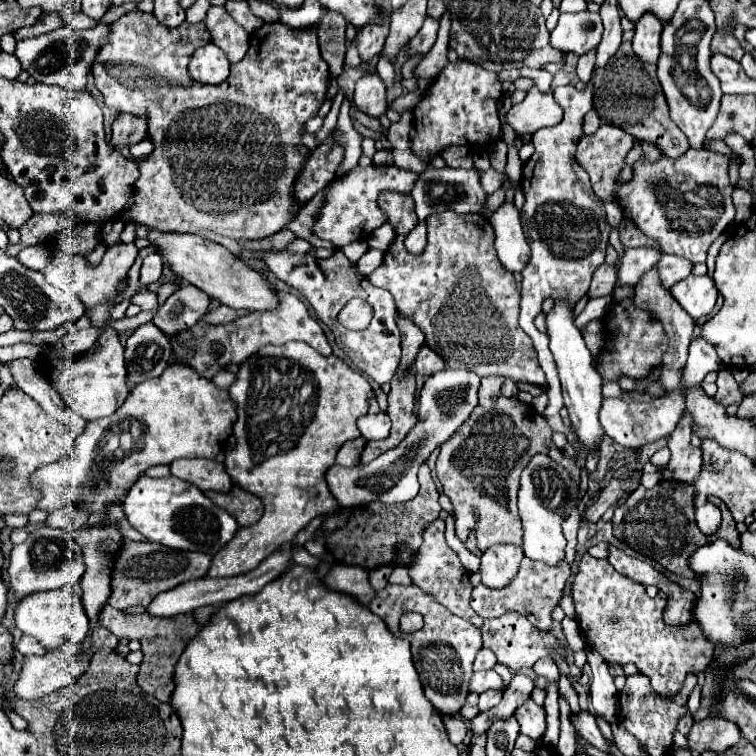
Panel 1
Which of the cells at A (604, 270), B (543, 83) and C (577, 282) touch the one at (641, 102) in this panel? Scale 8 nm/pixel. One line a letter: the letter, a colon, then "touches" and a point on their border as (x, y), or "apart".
A: apart
B: apart
C: touches (593, 94)

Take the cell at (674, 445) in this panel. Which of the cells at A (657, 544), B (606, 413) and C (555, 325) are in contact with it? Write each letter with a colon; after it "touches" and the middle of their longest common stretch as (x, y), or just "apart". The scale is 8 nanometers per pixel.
A: touches (681, 481)
B: touches (675, 427)
C: apart

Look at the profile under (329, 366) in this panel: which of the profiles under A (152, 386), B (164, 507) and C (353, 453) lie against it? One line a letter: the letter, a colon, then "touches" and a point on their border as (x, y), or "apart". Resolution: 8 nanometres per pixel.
A: touches (235, 408)
B: touches (227, 543)
C: touches (343, 444)

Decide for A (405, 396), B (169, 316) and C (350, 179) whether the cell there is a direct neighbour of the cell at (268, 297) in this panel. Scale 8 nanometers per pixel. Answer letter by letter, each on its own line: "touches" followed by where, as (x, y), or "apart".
A: apart
B: touches (197, 288)
C: apart

